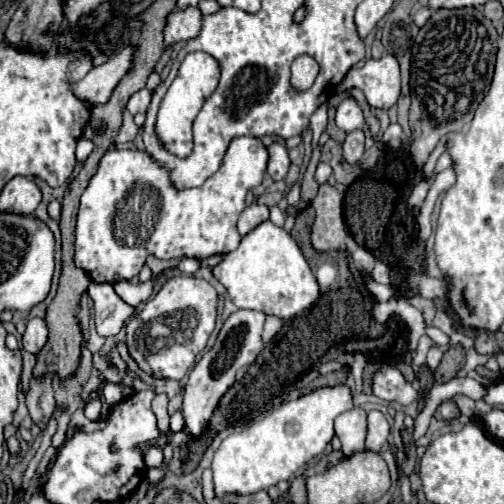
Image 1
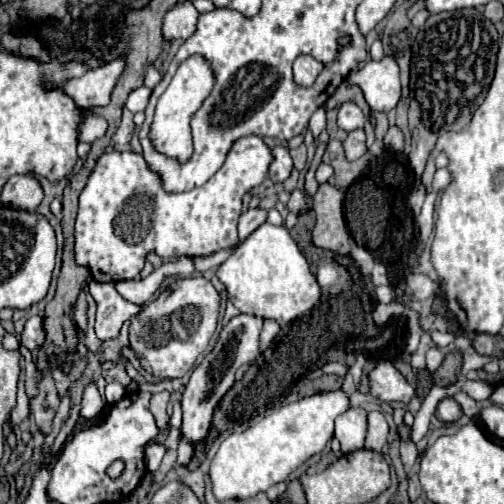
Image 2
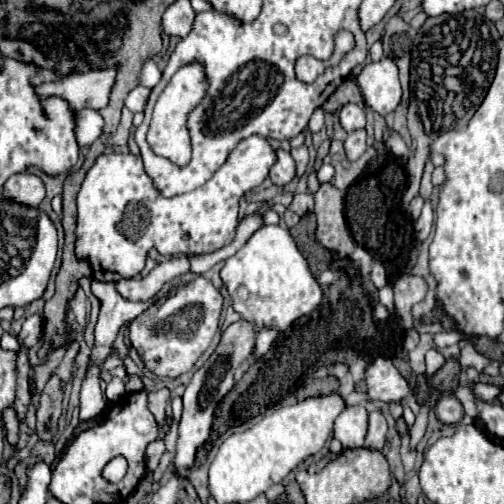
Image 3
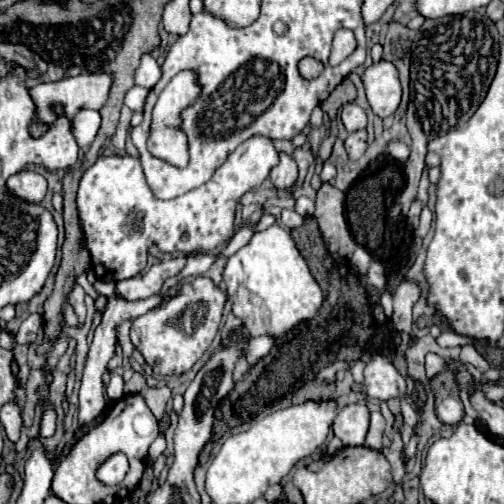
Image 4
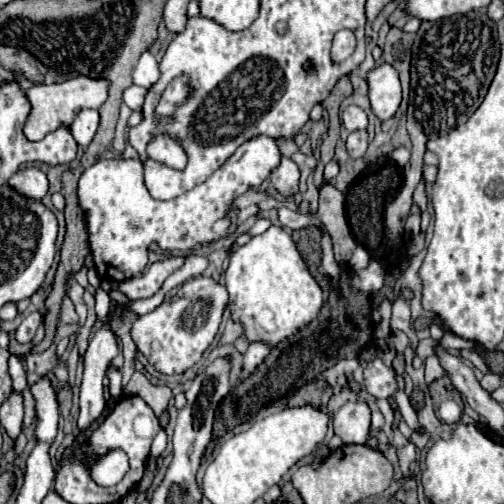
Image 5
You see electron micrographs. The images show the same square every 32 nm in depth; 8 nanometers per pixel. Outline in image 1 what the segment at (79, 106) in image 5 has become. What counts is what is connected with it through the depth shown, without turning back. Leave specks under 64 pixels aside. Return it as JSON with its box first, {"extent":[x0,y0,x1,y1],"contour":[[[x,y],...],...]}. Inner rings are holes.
{"extent":[70,48,132,106],"contour":[[[124,48],[124,52],[112,56],[112,60],[92,68],[82,80],[70,84],[70,92],[88,106],[106,104],[128,68],[132,68],[132,48]]]}

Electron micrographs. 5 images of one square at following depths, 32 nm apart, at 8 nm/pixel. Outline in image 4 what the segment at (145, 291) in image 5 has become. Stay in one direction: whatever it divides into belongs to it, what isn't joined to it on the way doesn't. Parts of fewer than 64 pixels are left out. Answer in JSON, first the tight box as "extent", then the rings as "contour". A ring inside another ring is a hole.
{"extent":[116,256,186,300],"contour":[[[184,256],[156,262],[156,266],[152,266],[146,274],[140,274],[140,276],[134,276],[134,278],[128,278],[128,280],[120,280],[116,284],[116,290],[124,300],[150,298],[162,288],[164,280],[178,274],[184,268],[184,264],[186,264]]]}

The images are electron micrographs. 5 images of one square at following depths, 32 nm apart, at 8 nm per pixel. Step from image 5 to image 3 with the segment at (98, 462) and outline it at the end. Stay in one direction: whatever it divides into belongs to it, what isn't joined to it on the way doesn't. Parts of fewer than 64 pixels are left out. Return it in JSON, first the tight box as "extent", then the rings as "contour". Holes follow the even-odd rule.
{"extent":[102,456,128,484],"contour":[[[116,456],[116,458],[112,458],[112,460],[104,466],[102,478],[108,480],[108,482],[112,482],[112,484],[116,484],[116,482],[120,482],[120,480],[124,478],[126,470],[128,470],[126,458],[124,458],[124,456]]]}

